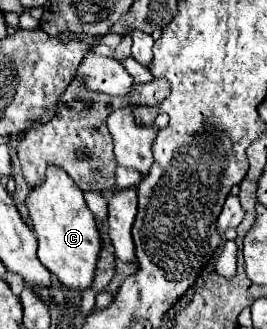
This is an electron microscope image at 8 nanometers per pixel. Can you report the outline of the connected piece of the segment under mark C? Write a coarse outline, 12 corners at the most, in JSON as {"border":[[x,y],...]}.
{"border":[[50,164],[26,196],[40,262],[70,290],[92,284],[94,214]]}

